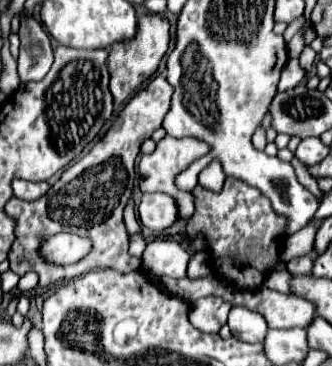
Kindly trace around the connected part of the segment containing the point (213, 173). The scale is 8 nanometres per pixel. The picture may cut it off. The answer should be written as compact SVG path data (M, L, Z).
M213 161L203 169L198 176L198 183L204 188L219 192L225 181L226 175L218 161Z

